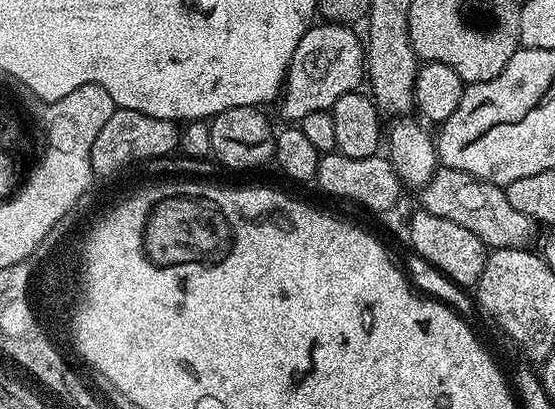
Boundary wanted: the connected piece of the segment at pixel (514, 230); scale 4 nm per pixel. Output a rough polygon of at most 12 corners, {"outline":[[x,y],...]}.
{"outline":[[438,166],[423,210],[489,249],[528,248],[538,224],[504,186]]}

